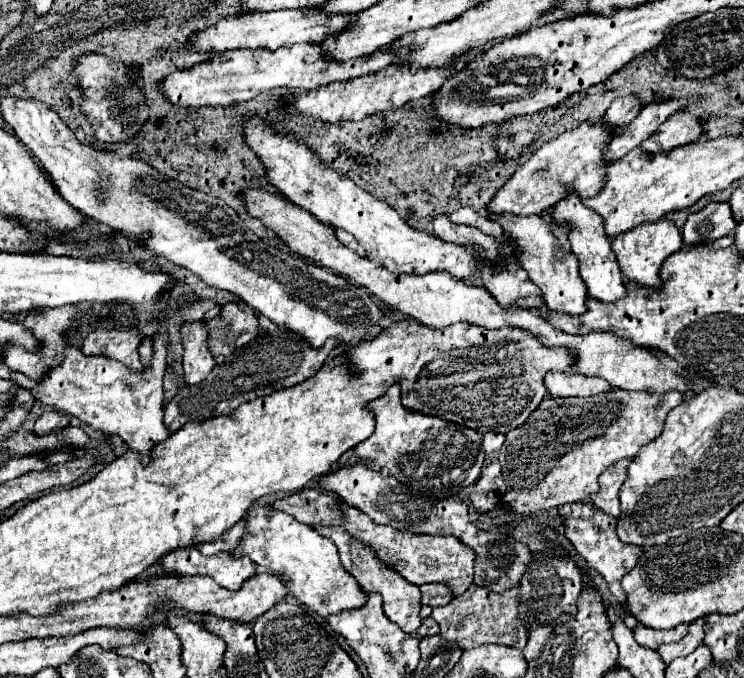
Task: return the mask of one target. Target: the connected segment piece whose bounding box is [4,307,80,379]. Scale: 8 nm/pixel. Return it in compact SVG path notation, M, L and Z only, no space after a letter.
M56 307L56 309L44 309L44 311L28 311L28 315L24 319L24 327L28 327L28 331L32 331L32 335L36 339L40 339L40 349L36 353L28 353L24 347L10 345L4 351L4 363L8 365L8 369L24 373L32 379L42 379L48 369L58 367L64 361L64 351L68 349L68 343L64 343L64 337L72 329L76 317L80 317L78 307Z

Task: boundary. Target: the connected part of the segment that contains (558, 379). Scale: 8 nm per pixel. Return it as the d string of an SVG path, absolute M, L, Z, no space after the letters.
M558 373L546 375L546 387L550 397L592 397L612 389L612 385L600 377L586 377L580 373Z

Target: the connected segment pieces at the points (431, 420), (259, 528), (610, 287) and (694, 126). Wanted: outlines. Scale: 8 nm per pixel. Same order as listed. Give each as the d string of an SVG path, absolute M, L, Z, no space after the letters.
M392 385L386 391L386 395L382 395L374 403L370 403L370 409L376 417L376 431L372 433L372 437L368 441L362 441L358 447L354 447L354 457L374 461L386 475L400 479L406 487L410 487L412 491L418 491L420 495L430 497L430 499L444 499L444 497L448 499L452 495L458 495L464 487L470 487L476 483L476 479L482 471L484 457L486 457L484 449L482 449L482 435L478 431L474 431L466 425L450 423L450 421L444 421L438 417L428 417L428 415L406 409L400 403L398 385Z
M254 503L246 515L246 533L238 547L232 551L234 557L250 557L256 565L265 567L269 572L288 575L290 593L308 609L322 617L338 613L342 609L354 609L364 605L364 591L356 579L342 567L338 559L336 545L316 535L316 531L292 515L272 509L270 503Z
M570 191L568 195L564 195L564 199L560 199L552 207L552 219L556 219L556 223L568 223L568 227L572 227L572 231L568 231L570 249L580 261L580 275L588 287L588 295L598 301L610 301L610 299L624 297L626 289L622 283L622 273L616 263L616 255L610 249L610 239L604 235L604 221L600 219L600 215L584 207L576 191Z
M678 111L664 125L660 125L658 131L652 133L652 137L648 137L640 147L650 153L662 153L674 147L694 143L702 133L704 127L698 117L688 111Z

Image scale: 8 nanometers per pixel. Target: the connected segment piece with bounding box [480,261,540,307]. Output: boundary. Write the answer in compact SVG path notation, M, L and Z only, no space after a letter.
M508 263L504 271L488 271L484 267L482 275L482 285L484 289L502 305L502 307L512 307L516 299L526 297L530 293L540 295L540 289L528 279L526 271L520 267L520 263Z

